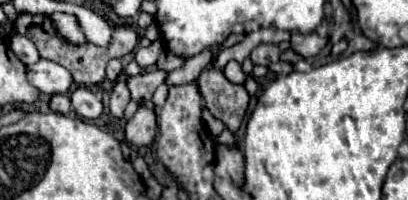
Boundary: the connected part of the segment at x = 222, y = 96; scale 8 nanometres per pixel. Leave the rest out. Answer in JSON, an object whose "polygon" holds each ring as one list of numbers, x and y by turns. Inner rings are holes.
{"polygon":[[210,65,196,81,206,107,234,133,240,127,250,101,244,85,228,81,222,71,212,69]]}

